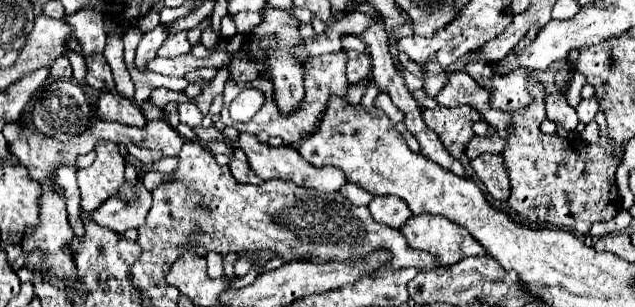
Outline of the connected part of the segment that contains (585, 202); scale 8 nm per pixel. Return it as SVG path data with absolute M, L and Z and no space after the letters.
M457 71L447 77L447 83L437 93L437 103L441 105L463 105L469 103L477 107L485 121L507 139L501 151L503 165L509 173L511 195L507 199L509 207L527 223L539 223L545 227L567 229L579 237L585 237L593 223L611 221L619 211L619 191L615 185L615 171L619 161L609 153L611 137L607 135L605 115L597 113L597 123L601 129L601 141L597 145L583 143L579 139L567 139L559 135L543 135L539 125L545 119L545 103L539 81L529 81L535 89L537 101L521 113L505 113L489 105L489 91L481 89L467 73Z

